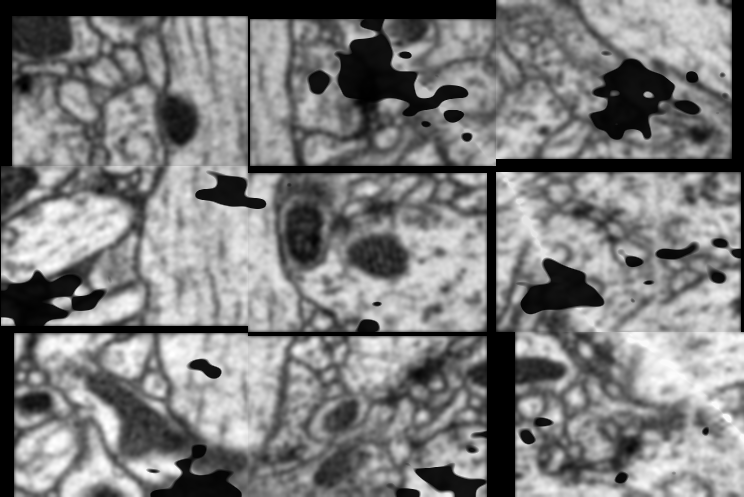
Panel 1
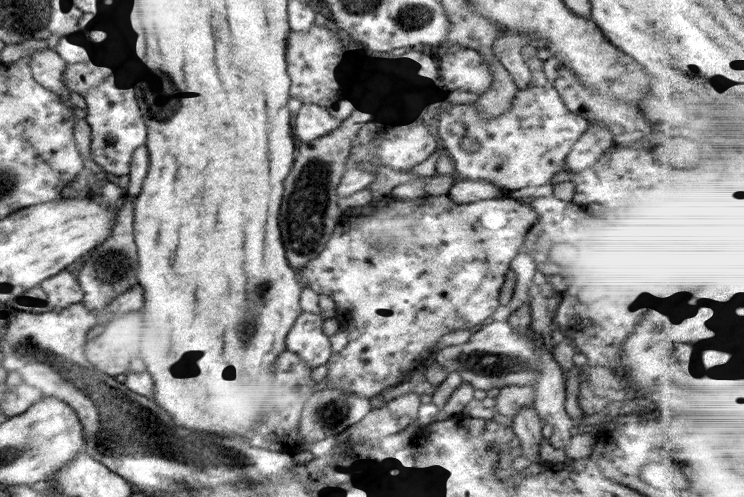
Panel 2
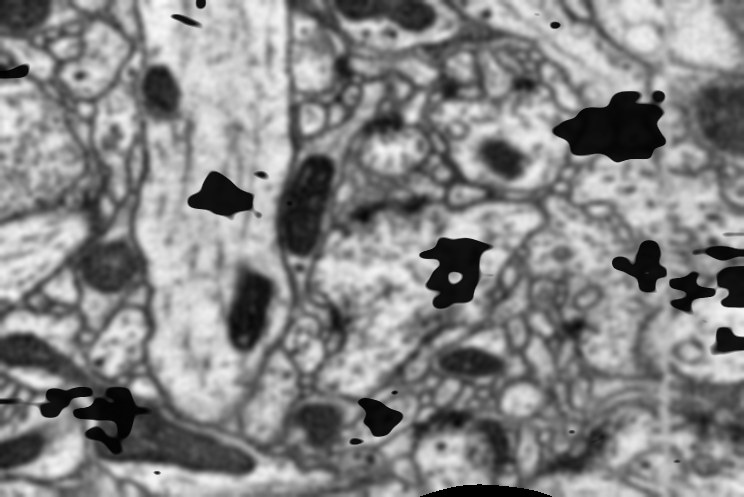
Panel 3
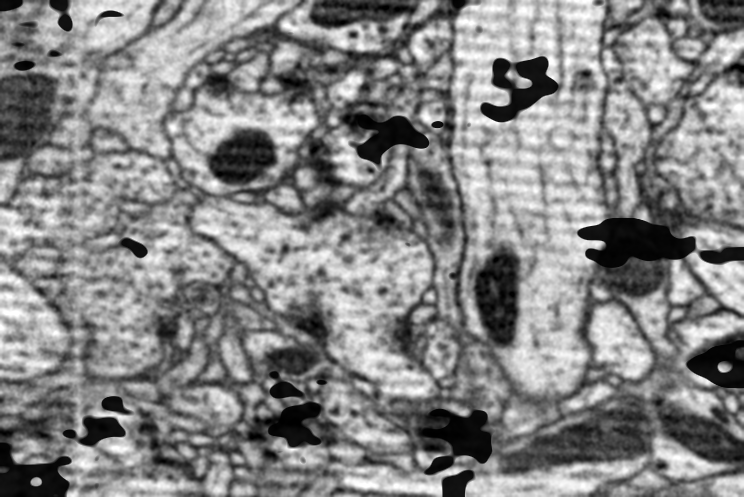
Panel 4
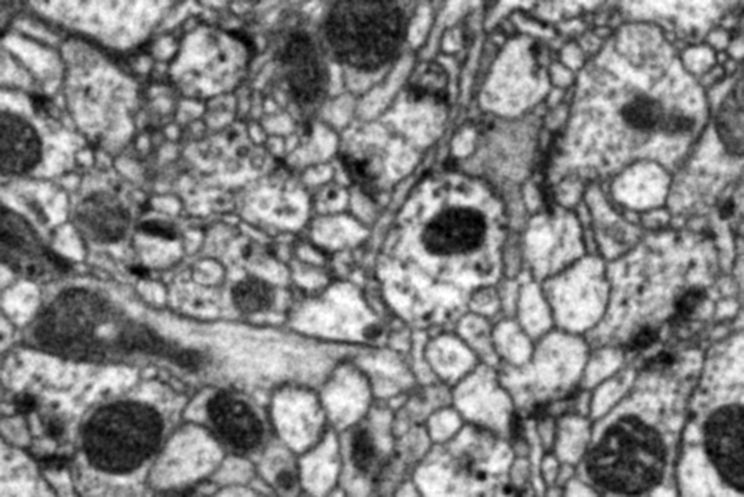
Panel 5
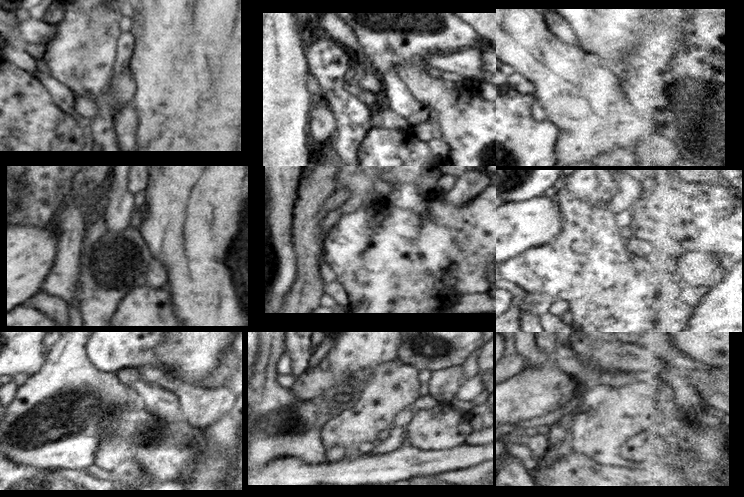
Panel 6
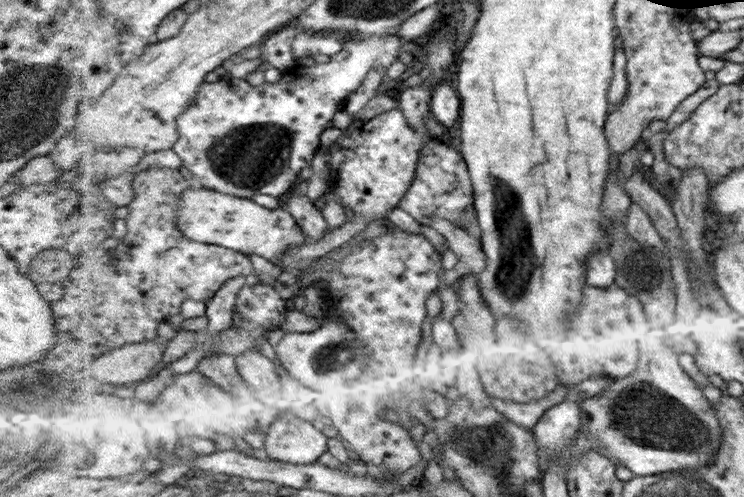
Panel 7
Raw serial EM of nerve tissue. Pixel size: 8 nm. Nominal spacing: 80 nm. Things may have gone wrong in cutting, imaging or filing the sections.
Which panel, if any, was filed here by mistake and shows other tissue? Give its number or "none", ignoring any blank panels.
5

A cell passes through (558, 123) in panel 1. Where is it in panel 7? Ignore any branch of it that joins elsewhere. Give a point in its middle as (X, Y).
(243, 140)

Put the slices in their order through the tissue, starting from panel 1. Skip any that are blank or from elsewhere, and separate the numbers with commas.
1, 2, 3, 4, 6, 7

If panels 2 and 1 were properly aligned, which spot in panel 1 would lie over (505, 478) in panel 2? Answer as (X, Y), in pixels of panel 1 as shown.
(528, 485)

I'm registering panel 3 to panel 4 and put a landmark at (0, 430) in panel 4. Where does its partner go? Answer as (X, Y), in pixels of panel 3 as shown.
(743, 430)

